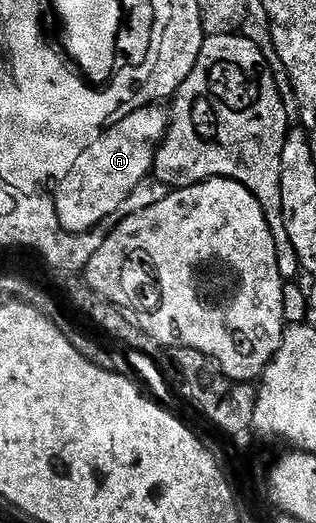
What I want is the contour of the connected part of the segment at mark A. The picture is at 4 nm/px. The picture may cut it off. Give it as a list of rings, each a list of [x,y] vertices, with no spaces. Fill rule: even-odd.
[[[160,104],[144,106],[113,121],[101,138],[79,156],[69,174],[59,179],[57,186],[60,187],[56,186],[54,190],[56,215],[66,232],[86,234],[95,231],[111,214],[119,215],[133,192],[141,189],[143,182],[140,181],[153,173],[156,150],[168,133],[170,114],[162,107]]]

